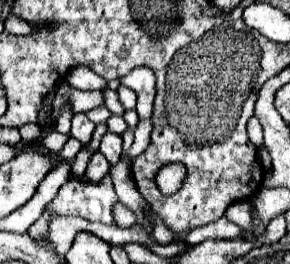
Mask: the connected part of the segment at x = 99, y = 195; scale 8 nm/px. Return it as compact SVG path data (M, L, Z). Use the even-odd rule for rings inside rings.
M104 176L102 182L98 184L90 184L90 182L80 182L80 180L68 180L60 190L58 194L54 196L54 200L46 206L44 214L34 222L34 226L28 228L28 234L32 238L40 238L48 232L48 226L50 226L50 216L56 214L56 216L80 216L84 220L90 220L90 222L104 222L104 224L114 224L114 218L112 218L112 206L118 202L118 196L112 188L112 180L110 176Z

